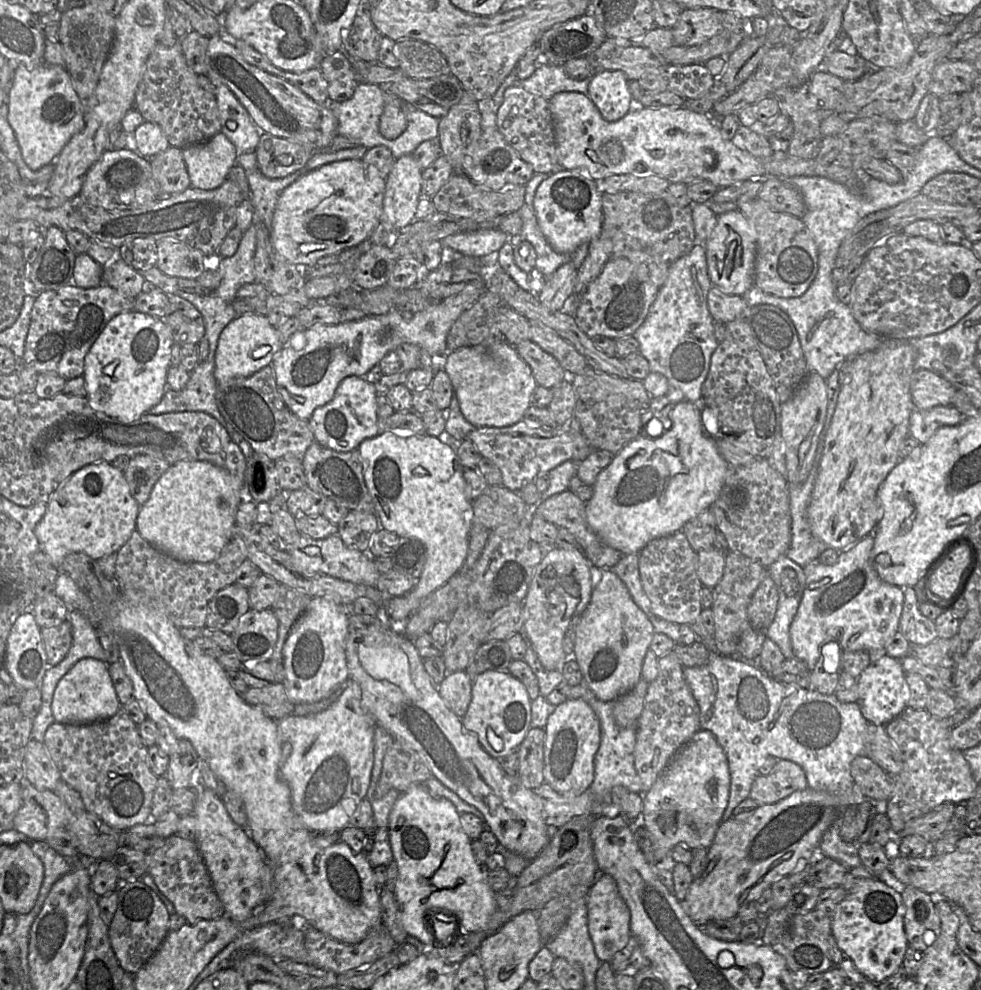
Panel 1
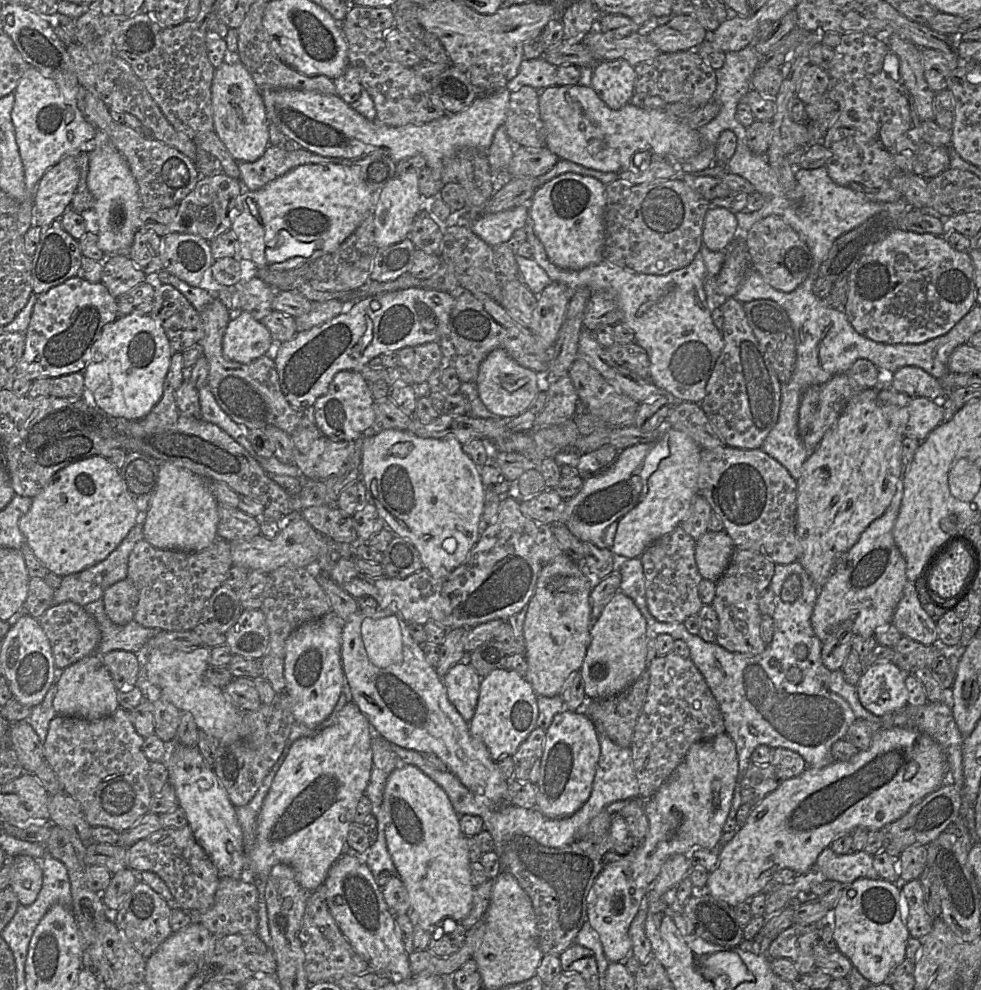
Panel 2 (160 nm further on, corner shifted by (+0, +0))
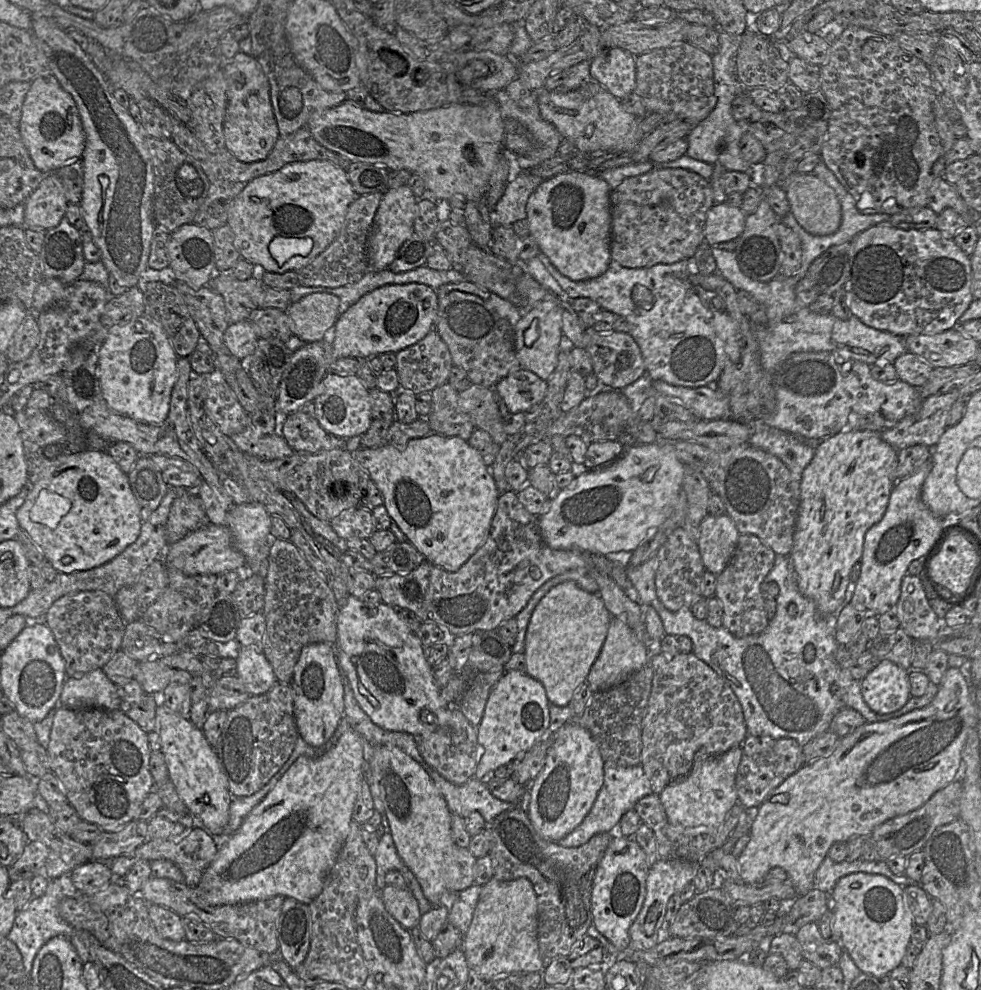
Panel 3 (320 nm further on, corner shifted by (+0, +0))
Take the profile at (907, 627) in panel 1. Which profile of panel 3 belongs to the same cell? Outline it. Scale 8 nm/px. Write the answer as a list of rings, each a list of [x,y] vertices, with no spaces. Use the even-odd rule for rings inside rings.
[[[906,574],[895,607],[900,627],[914,640],[933,639],[941,621],[929,604],[919,576]]]

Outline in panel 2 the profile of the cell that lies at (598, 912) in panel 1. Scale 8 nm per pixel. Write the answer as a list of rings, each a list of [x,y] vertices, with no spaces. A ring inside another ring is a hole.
[[[726,732],[709,740],[691,745],[683,762],[670,778],[649,799],[645,800],[645,814],[649,829],[641,846],[626,858],[607,864],[594,881],[587,897],[587,916],[591,927],[597,932],[604,955],[610,962],[619,962],[632,948],[629,927],[636,916],[649,886],[661,871],[664,862],[674,854],[690,854],[696,848],[717,850],[728,817],[736,784],[739,761],[736,745]]]

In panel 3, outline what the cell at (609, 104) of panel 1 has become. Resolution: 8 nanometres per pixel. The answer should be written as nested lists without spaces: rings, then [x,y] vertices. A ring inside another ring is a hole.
[[[623,48],[604,49],[591,60],[593,81],[606,88],[613,96],[623,99],[636,88],[636,57]]]

